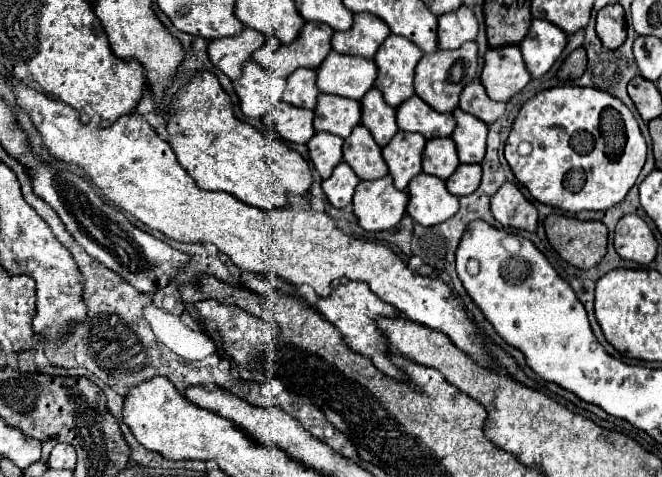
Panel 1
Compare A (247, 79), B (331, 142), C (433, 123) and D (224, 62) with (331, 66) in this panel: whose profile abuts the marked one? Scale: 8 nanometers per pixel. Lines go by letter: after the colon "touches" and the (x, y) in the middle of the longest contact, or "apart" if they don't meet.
A: apart
B: apart
C: apart
D: apart

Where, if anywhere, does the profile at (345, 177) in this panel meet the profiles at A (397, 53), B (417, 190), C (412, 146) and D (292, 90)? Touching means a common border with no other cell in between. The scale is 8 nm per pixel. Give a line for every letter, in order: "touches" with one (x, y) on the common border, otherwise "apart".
A: apart
B: apart
C: apart
D: apart

